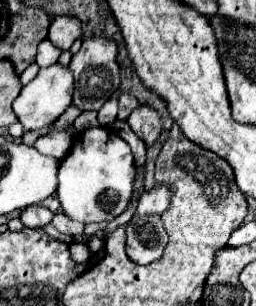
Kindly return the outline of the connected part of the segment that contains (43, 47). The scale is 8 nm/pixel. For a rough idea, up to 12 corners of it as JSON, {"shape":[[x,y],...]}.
{"shape":[[48,38],[40,42],[38,66],[58,62],[62,50]]}

